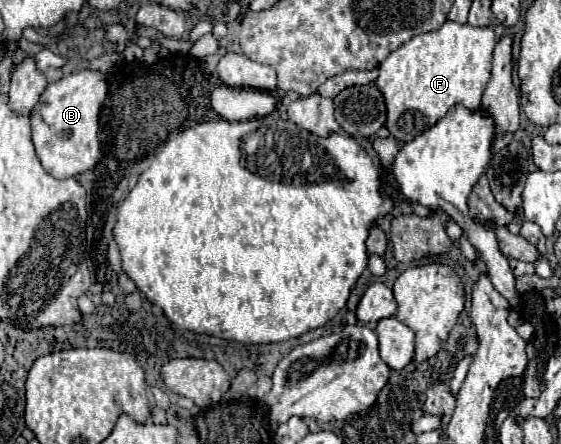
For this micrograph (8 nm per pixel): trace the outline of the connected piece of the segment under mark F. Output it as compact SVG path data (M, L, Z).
M447 20L439 30L413 36L407 44L391 52L387 60L379 64L379 78L375 80L387 104L385 126L389 128L389 132L397 140L409 142L419 134L423 134L425 130L429 130L433 124L437 124L437 120L441 120L455 104L461 104L471 112L475 112L481 104L481 94L491 78L491 60L493 60L495 44L497 44L497 36L491 28L473 28L469 24L457 24Z

